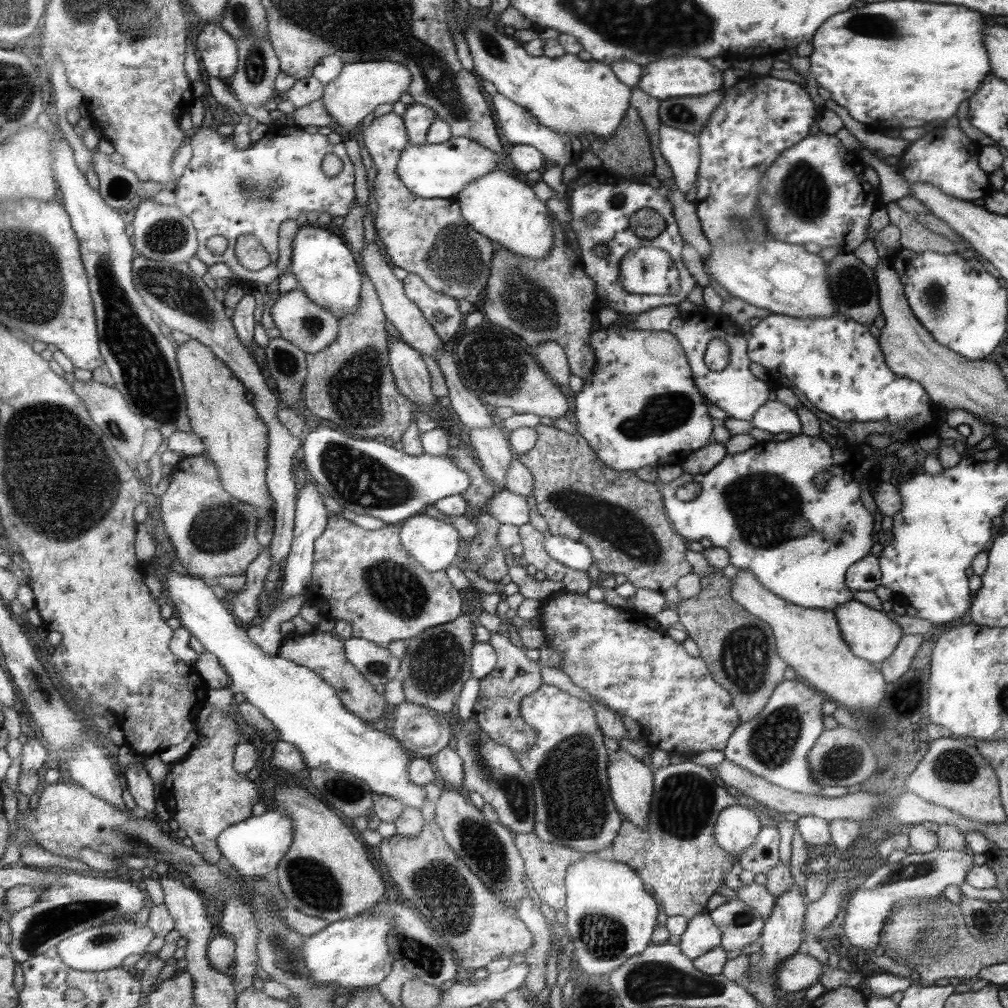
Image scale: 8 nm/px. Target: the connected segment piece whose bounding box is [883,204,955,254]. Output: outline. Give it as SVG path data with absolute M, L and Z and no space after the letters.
M883 204L887 216L889 216L889 226L897 226L901 238L899 238L899 248L917 254L917 252L937 252L937 254L955 254L955 244L949 242L943 236L931 234L925 230L925 226L917 224L911 214L905 214L897 204Z

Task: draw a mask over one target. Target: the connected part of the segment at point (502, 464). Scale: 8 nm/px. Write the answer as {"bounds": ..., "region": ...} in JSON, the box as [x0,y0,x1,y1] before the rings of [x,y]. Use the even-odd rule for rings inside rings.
{"bounds":[471,428,519,490],"region":[[[499,428],[493,430],[471,430],[471,446],[479,454],[481,468],[485,474],[493,480],[497,490],[507,490],[509,482],[509,470],[515,458],[519,458],[513,452],[511,440],[505,438],[505,434]]]}

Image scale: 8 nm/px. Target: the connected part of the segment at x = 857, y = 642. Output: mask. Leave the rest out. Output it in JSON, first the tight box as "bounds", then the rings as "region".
{"bounds":[835,598,901,666],"region":[[[855,598],[851,602],[847,602],[845,606],[837,608],[835,616],[839,620],[841,634],[843,634],[845,642],[849,644],[851,652],[857,658],[863,658],[863,660],[871,662],[873,666],[879,666],[885,658],[889,658],[893,654],[893,650],[897,648],[899,640],[901,640],[901,628],[895,622],[891,622],[883,612],[877,612],[877,610],[857,602]]]}

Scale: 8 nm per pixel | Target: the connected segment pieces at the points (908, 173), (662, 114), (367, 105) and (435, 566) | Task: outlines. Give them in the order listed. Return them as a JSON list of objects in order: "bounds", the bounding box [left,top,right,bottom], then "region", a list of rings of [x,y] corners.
[{"bounds":[899,128,991,202],"region":[[[935,128],[923,138],[911,142],[899,158],[899,170],[909,182],[929,182],[939,186],[945,194],[965,202],[977,202],[991,192],[989,176],[979,168],[979,146],[959,128]]]},{"bounds":[659,90,723,136],"region":[[[715,90],[713,94],[703,94],[697,98],[669,98],[659,104],[659,120],[665,126],[699,136],[721,100],[723,90]]]},{"bounds":[325,62,413,130],"region":[[[355,62],[343,68],[343,74],[325,90],[325,108],[335,118],[335,128],[355,130],[363,118],[377,110],[379,104],[395,104],[413,86],[413,72],[399,62]]]},{"bounds":[401,516,461,572],"region":[[[413,516],[403,522],[401,532],[405,548],[423,562],[429,572],[447,572],[461,556],[461,532],[451,524],[433,516]]]}]

